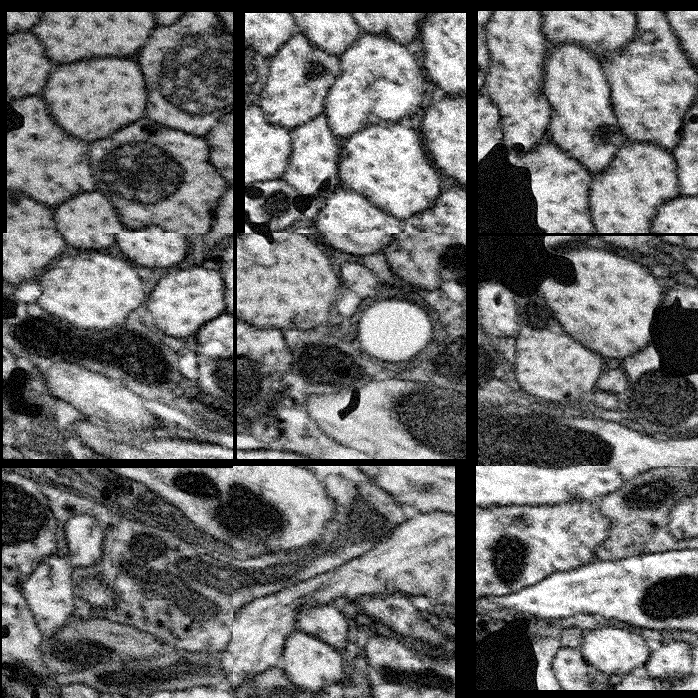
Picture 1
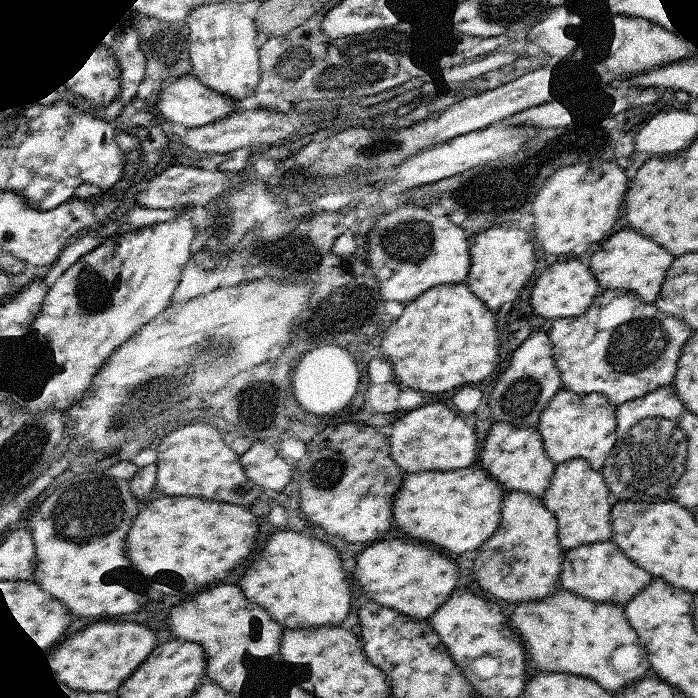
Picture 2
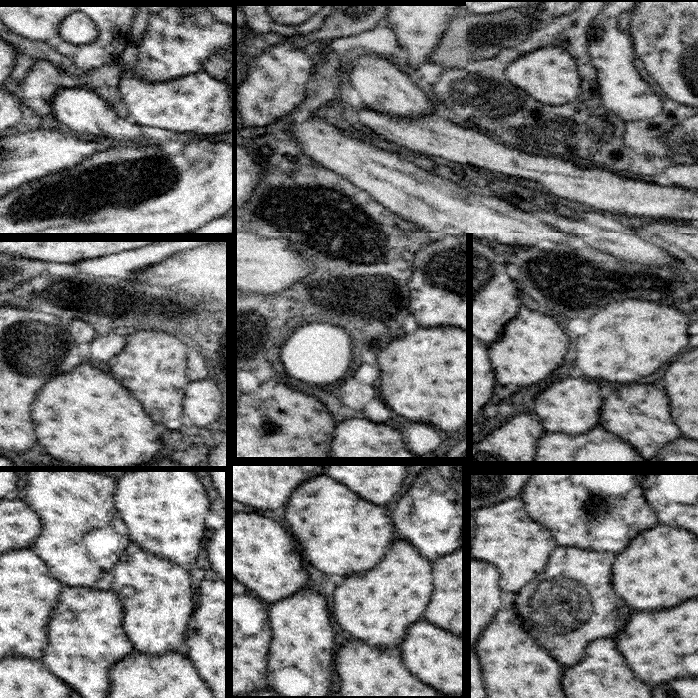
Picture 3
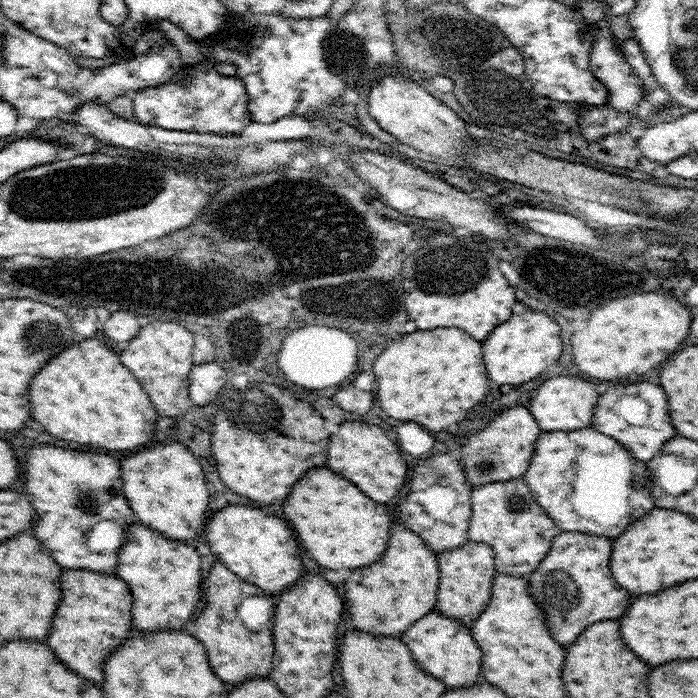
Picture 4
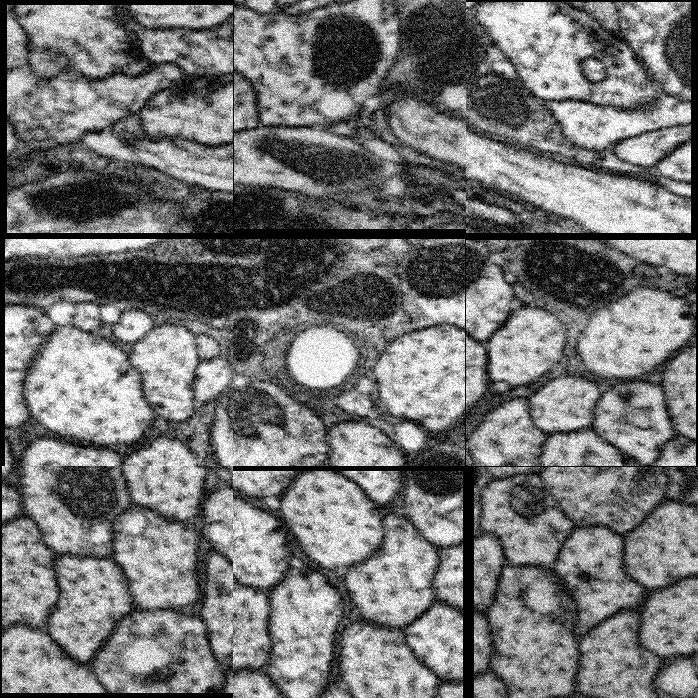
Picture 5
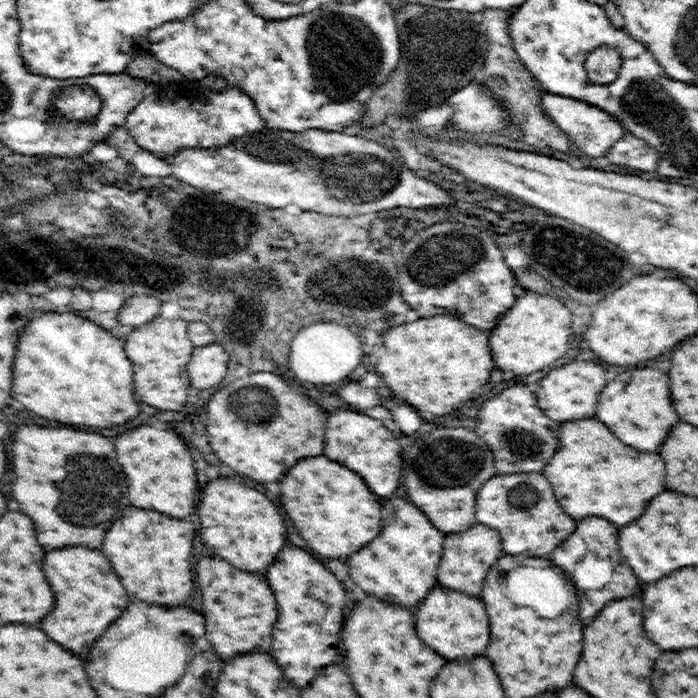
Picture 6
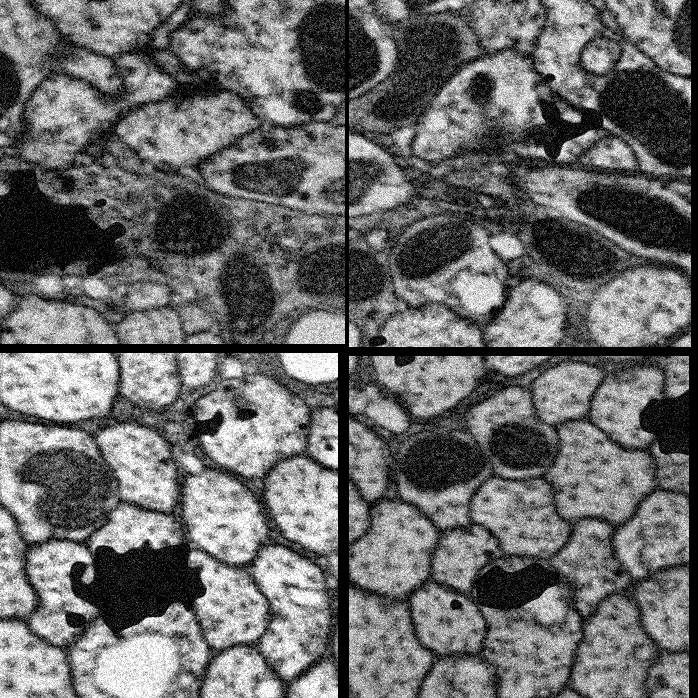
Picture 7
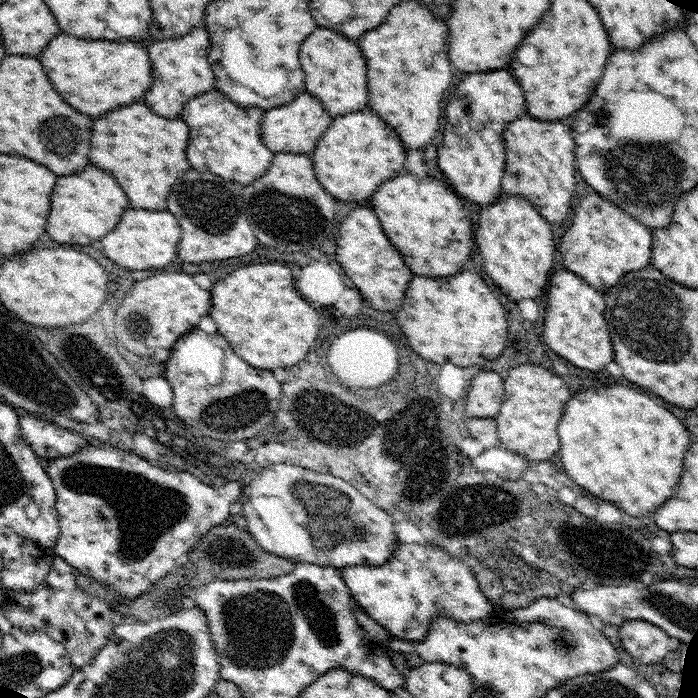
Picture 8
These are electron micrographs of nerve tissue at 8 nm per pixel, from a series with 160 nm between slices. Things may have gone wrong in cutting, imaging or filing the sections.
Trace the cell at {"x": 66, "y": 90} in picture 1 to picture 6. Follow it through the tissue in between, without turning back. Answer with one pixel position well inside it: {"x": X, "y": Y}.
{"x": 682, "y": 531}

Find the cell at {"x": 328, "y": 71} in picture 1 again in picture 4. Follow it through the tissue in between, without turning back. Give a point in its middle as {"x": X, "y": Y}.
{"x": 466, "y": 575}

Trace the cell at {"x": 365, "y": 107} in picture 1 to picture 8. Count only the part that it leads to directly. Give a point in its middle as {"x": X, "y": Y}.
{"x": 355, "y": 152}

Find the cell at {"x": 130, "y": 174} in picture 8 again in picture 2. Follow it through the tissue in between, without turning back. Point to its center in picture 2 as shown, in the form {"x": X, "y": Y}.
{"x": 623, "y": 347}

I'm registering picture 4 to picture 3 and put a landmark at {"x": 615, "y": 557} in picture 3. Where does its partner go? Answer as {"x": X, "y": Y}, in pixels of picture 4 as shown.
{"x": 610, "y": 548}

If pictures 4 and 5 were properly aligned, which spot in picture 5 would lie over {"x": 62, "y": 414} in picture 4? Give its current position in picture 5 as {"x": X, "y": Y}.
{"x": 67, "y": 420}

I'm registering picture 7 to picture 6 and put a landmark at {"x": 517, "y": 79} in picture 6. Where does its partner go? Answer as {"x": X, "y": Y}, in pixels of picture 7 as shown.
{"x": 510, "y": 76}

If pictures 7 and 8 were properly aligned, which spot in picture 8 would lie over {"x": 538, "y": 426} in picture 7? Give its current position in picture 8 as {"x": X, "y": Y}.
{"x": 186, "y": 215}

